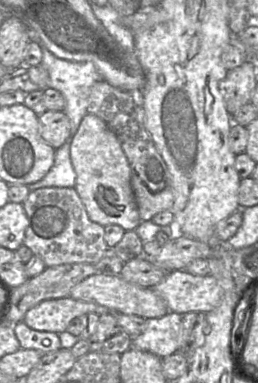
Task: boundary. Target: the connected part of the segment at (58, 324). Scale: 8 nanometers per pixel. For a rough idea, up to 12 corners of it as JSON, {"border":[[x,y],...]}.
{"border":[[68,296],[40,302],[22,321],[59,334],[76,317],[100,316],[105,306]]}

